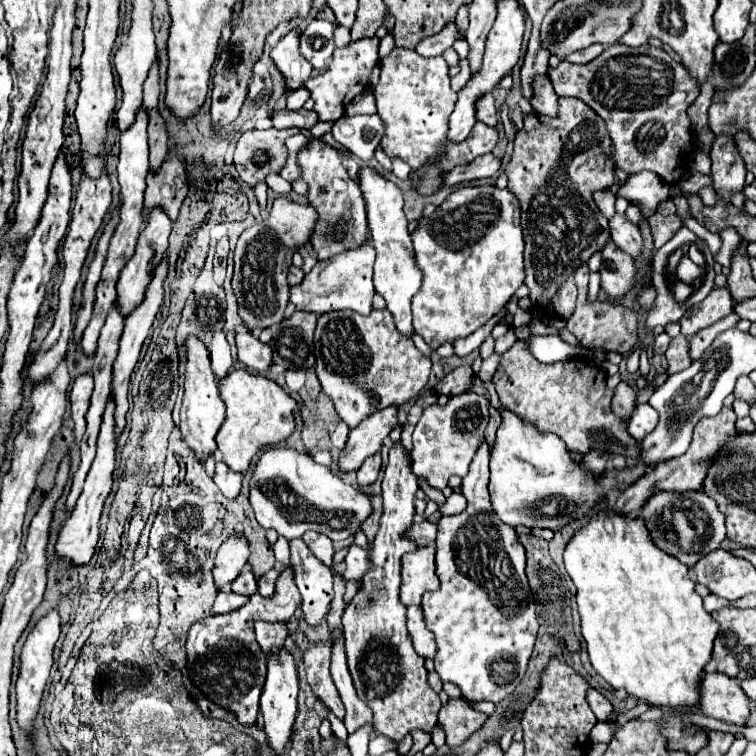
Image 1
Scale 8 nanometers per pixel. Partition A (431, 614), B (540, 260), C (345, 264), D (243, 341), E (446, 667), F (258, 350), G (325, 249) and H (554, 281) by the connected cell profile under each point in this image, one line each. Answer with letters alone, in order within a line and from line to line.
A E
B H
C
D F
G

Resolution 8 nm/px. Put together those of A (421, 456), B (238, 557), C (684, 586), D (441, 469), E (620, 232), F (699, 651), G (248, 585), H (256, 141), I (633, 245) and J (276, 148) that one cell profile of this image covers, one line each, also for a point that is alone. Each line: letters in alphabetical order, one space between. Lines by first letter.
A D
B
C F
E I
G
H J

